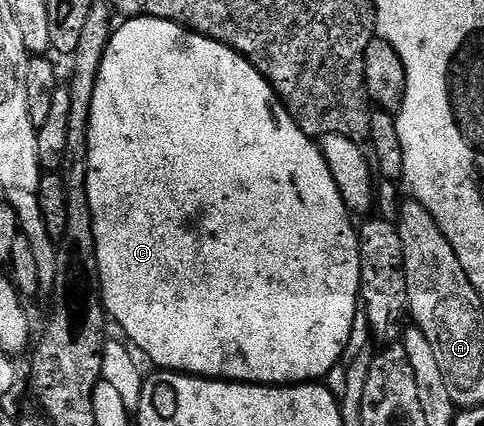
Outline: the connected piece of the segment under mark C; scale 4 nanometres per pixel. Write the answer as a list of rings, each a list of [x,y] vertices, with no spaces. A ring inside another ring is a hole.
[[[130,18],[130,19],[127,19],[127,20],[124,20],[124,21],[121,21],[121,23],[122,23],[122,24],[121,24],[121,26],[120,26],[120,23],[119,23],[119,25],[117,25],[117,26],[116,26],[116,27],[115,27],[115,29],[113,29],[113,32],[112,32],[112,39],[111,39],[111,40],[110,40],[110,44],[109,44],[109,45],[108,45],[108,47],[107,47],[107,48],[106,48],[106,52],[105,52],[105,53],[104,53],[104,59],[103,59],[103,60],[102,60],[102,68],[101,68],[101,69],[100,69],[100,75],[98,75],[98,76],[97,76],[97,78],[96,78],[96,87],[95,87],[95,88],[94,88],[94,104],[93,104],[93,105],[92,105],[92,115],[91,115],[91,116],[90,116],[90,128],[89,128],[89,129],[88,129],[88,195],[89,195],[89,196],[90,196],[90,212],[91,212],[91,213],[92,213],[92,219],[93,219],[93,220],[94,220],[94,240],[95,240],[95,241],[96,241],[96,255],[97,255],[97,256],[98,256],[98,268],[99,268],[99,269],[100,269],[100,289],[101,289],[101,291],[102,291],[102,293],[103,293],[103,296],[104,296],[104,308],[105,308],[105,311],[106,311],[106,313],[107,313],[107,315],[108,315],[108,317],[109,317],[109,319],[111,319],[111,321],[112,321],[112,322],[113,322],[113,323],[115,323],[115,325],[116,325],[116,322],[117,322],[117,324],[118,324],[118,325],[120,325],[120,326],[121,326],[121,328],[122,328],[122,329],[124,329],[124,334],[125,334],[125,336],[124,336],[124,335],[123,335],[123,337],[124,337],[124,338],[125,338],[125,339],[127,339],[127,341],[128,341],[128,342],[129,342],[129,343],[131,343],[131,345],[132,345],[132,346],[133,346],[133,347],[135,347],[135,349],[136,349],[136,350],[137,350],[137,351],[139,351],[139,350],[138,350],[138,349],[140,349],[140,350],[141,350],[141,352],[142,352],[142,353],[144,353],[144,354],[145,354],[145,356],[146,356],[146,357],[148,357],[148,358],[149,358],[149,360],[150,360],[150,361],[152,361],[152,362],[153,362],[153,364],[154,364],[154,365],[156,365],[156,366],[153,366],[153,367],[156,367],[156,368],[163,368],[163,369],[164,369],[164,370],[165,370],[165,371],[168,371],[168,372],[179,372],[179,373],[182,373],[182,374],[191,374],[191,375],[193,375],[193,376],[195,376],[195,377],[198,377],[198,378],[215,378],[215,379],[217,379],[217,380],[223,380],[223,381],[226,381],[226,382],[253,382],[253,384],[255,384],[255,385],[256,385],[256,386],[295,386],[295,385],[297,385],[297,384],[303,384],[303,383],[305,383],[305,382],[314,382],[314,383],[319,383],[319,382],[320,382],[320,381],[321,381],[321,380],[324,380],[324,377],[326,377],[326,376],[327,376],[327,374],[328,374],[328,373],[330,373],[330,372],[331,372],[331,370],[332,370],[332,369],[334,369],[334,368],[335,368],[335,366],[336,366],[336,365],[338,365],[338,364],[339,364],[339,362],[340,362],[340,357],[342,357],[342,356],[343,356],[343,354],[344,354],[344,353],[346,353],[346,352],[347,352],[347,350],[348,350],[348,345],[350,345],[350,344],[351,344],[351,342],[352,342],[352,329],[354,329],[354,328],[355,328],[355,326],[356,326],[356,314],[357,314],[357,318],[358,318],[358,307],[359,307],[359,306],[360,306],[360,305],[361,305],[361,302],[362,302],[362,295],[361,295],[361,293],[360,293],[360,280],[361,280],[361,277],[362,277],[362,263],[361,263],[361,260],[360,260],[360,235],[359,235],[359,233],[358,233],[358,230],[357,230],[357,227],[356,227],[356,226],[355,226],[355,225],[354,225],[354,226],[353,226],[353,227],[352,227],[352,222],[351,222],[351,220],[352,220],[352,221],[353,221],[353,219],[352,219],[352,218],[351,218],[351,217],[350,217],[350,211],[349,211],[349,209],[348,209],[348,207],[347,207],[347,206],[345,206],[345,205],[344,205],[344,201],[343,201],[343,200],[342,200],[342,196],[341,196],[341,195],[340,195],[340,193],[339,193],[339,192],[338,192],[338,184],[337,184],[337,183],[336,183],[336,181],[335,181],[335,180],[334,180],[334,176],[333,176],[333,175],[332,175],[332,173],[331,173],[331,172],[330,172],[330,168],[329,168],[329,167],[328,167],[328,165],[327,165],[327,164],[326,164],[326,160],[325,160],[325,159],[324,159],[324,154],[323,154],[323,153],[322,153],[322,152],[321,152],[321,151],[320,151],[320,148],[319,148],[319,145],[317,145],[317,143],[316,143],[316,142],[315,142],[315,141],[314,141],[314,139],[313,139],[313,138],[311,138],[311,137],[310,137],[310,136],[309,136],[309,135],[308,135],[308,133],[307,133],[307,132],[306,132],[306,131],[305,131],[305,130],[304,130],[304,129],[303,129],[303,128],[301,128],[301,126],[300,126],[300,124],[299,124],[299,122],[297,122],[297,121],[296,121],[296,119],[295,119],[295,118],[293,118],[293,116],[292,116],[292,114],[291,114],[291,112],[289,112],[289,110],[288,110],[288,108],[287,108],[287,106],[285,106],[285,105],[284,105],[284,100],[283,100],[283,98],[281,98],[281,97],[280,97],[280,95],[279,95],[279,94],[277,94],[277,93],[276,93],[276,89],[275,89],[275,88],[274,88],[274,87],[273,87],[273,86],[272,86],[272,84],[271,84],[271,82],[269,82],[269,81],[268,81],[268,79],[267,79],[267,78],[265,78],[265,77],[264,77],[264,75],[263,75],[263,74],[261,74],[261,73],[260,73],[260,71],[259,71],[259,70],[257,70],[257,69],[256,69],[256,67],[255,67],[255,66],[253,66],[253,65],[252,65],[252,63],[251,63],[251,62],[249,62],[249,61],[248,61],[248,59],[247,59],[247,58],[245,58],[245,57],[244,57],[244,55],[242,55],[242,54],[240,54],[240,53],[238,53],[238,52],[237,52],[237,50],[233,50],[233,49],[232,49],[232,47],[231,47],[231,46],[228,46],[228,45],[227,45],[227,44],[225,44],[225,43],[224,43],[224,42],[216,42],[216,41],[214,41],[214,40],[213,40],[213,38],[207,38],[207,36],[206,36],[206,35],[205,35],[205,34],[198,34],[198,33],[196,33],[196,31],[194,31],[194,30],[189,30],[189,29],[187,29],[187,28],[185,28],[185,27],[183,27],[183,26],[179,26],[179,24],[177,24],[177,23],[176,23],[176,22],[167,22],[167,21],[166,21],[166,20],[162,20],[162,19],[161,19],[161,18]]]

